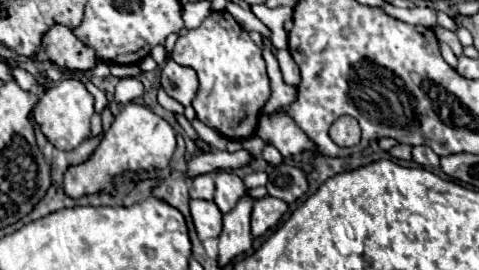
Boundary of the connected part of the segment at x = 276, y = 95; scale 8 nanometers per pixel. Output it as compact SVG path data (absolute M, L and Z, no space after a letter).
M263 48L263 58L267 62L267 74L269 74L269 82L271 82L271 96L269 96L267 104L263 106L261 114L271 114L275 108L289 106L293 102L293 98L297 96L297 88L287 86L283 82L281 72L279 72L279 64L277 64L277 58L267 48Z

